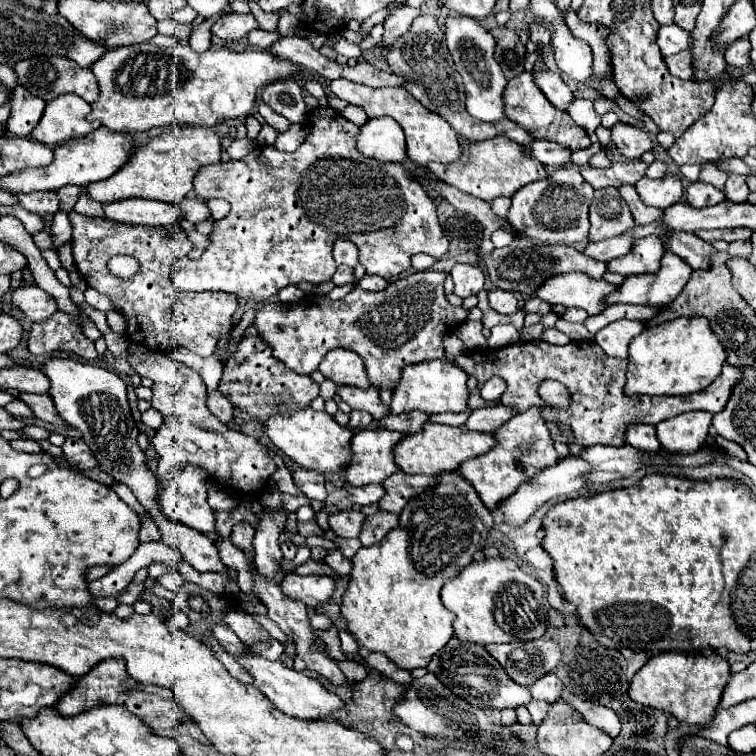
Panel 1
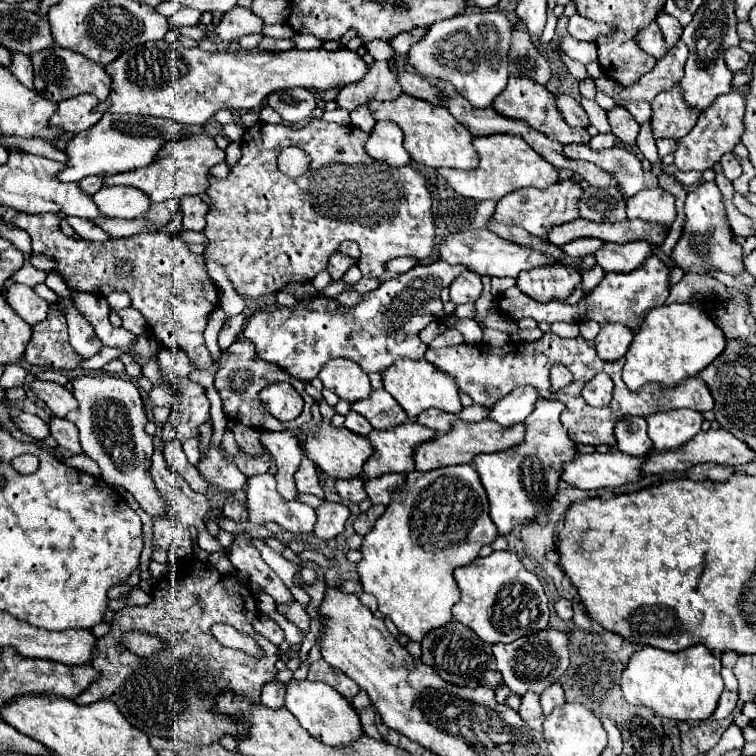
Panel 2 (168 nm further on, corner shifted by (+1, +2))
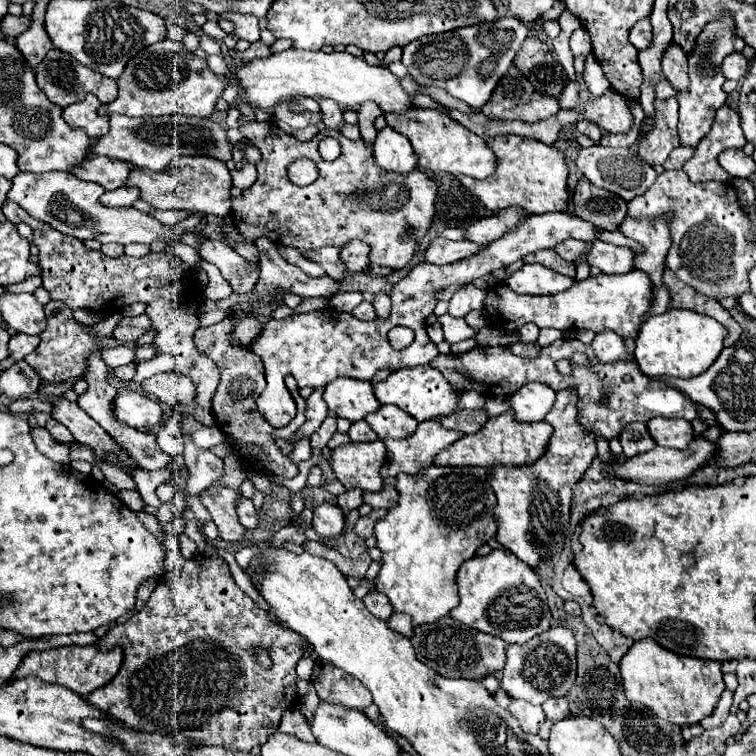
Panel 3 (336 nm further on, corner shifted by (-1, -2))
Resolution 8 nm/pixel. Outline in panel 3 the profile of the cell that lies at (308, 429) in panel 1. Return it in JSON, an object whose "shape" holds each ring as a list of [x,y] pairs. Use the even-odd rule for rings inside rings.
{"shape":[[[381,440],[375,442],[347,442],[331,450],[331,470],[337,480],[347,488],[377,492],[383,488],[379,468],[387,456]]]}

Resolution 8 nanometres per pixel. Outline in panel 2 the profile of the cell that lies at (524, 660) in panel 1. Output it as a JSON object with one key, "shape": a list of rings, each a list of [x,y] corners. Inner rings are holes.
{"shape":[[[545,628],[541,632],[523,636],[511,644],[495,644],[493,654],[497,658],[497,670],[503,676],[503,684],[509,686],[513,694],[523,696],[525,692],[541,694],[549,684],[559,682],[559,678],[569,668],[569,638],[565,632],[555,628]]]}

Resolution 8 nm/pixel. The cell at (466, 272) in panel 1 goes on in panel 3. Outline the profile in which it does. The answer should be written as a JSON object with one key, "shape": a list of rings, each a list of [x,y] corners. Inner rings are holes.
{"shape":[[[475,284],[461,286],[449,300],[449,314],[455,318],[463,318],[467,312],[475,308],[483,308],[485,296],[487,296],[487,290],[477,288]]]}

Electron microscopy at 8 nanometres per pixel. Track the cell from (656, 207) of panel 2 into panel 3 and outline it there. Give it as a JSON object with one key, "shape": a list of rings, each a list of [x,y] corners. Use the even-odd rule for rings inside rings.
{"shape":[[[661,214],[657,218],[633,218],[627,216],[621,224],[621,232],[627,238],[637,240],[645,252],[635,256],[635,268],[643,270],[649,274],[653,280],[653,286],[661,286],[661,274],[665,268],[665,256],[671,246],[671,234],[669,234],[669,224],[671,224],[669,214]]]}

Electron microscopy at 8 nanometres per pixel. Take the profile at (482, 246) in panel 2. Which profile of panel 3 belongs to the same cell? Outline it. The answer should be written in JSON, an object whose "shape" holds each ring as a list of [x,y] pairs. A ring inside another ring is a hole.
{"shape":[[[435,238],[435,240],[431,240],[431,244],[425,252],[425,260],[431,262],[431,264],[453,264],[457,260],[475,256],[483,250],[485,250],[485,246],[469,242],[469,240],[453,242],[453,240],[447,240],[447,238]]]}

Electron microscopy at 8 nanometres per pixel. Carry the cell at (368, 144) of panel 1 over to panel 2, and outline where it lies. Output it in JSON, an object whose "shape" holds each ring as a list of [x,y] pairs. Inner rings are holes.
{"shape":[[[377,122],[365,144],[365,150],[371,158],[381,160],[393,168],[399,168],[411,162],[407,150],[403,148],[403,132],[401,128],[397,128],[397,124]]]}

